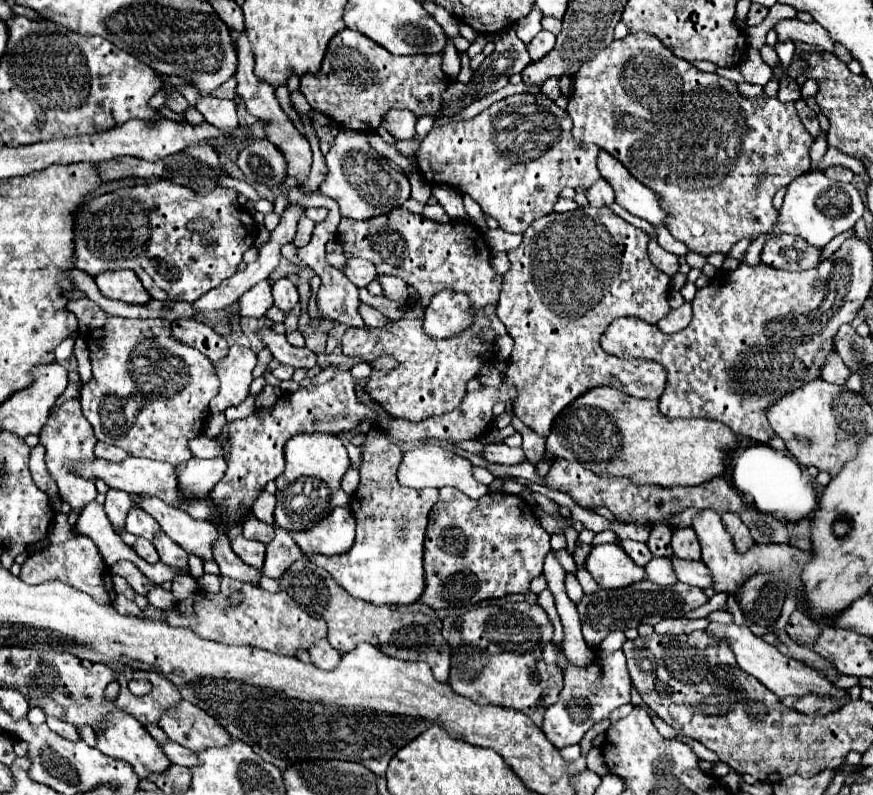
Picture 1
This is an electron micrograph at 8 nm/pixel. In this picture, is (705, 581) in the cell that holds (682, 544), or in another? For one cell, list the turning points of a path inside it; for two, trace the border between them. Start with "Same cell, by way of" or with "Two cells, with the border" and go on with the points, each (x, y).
Two cells, with the border (674, 557), (691, 561), (702, 560)

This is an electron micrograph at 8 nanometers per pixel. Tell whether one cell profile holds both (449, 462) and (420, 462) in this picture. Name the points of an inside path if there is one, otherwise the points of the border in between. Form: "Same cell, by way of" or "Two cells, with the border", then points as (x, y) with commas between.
Same cell, by way of (434, 466)

